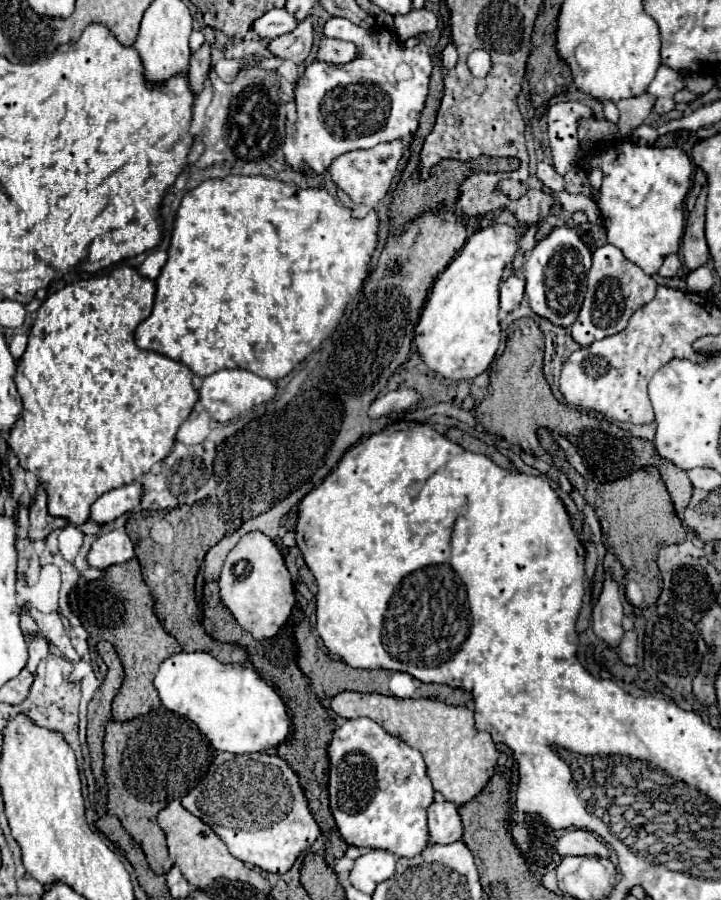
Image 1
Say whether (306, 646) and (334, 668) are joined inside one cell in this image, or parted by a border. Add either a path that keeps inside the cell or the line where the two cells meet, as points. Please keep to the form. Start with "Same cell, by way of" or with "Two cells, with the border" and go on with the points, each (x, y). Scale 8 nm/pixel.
Same cell, by way of (315, 667)

